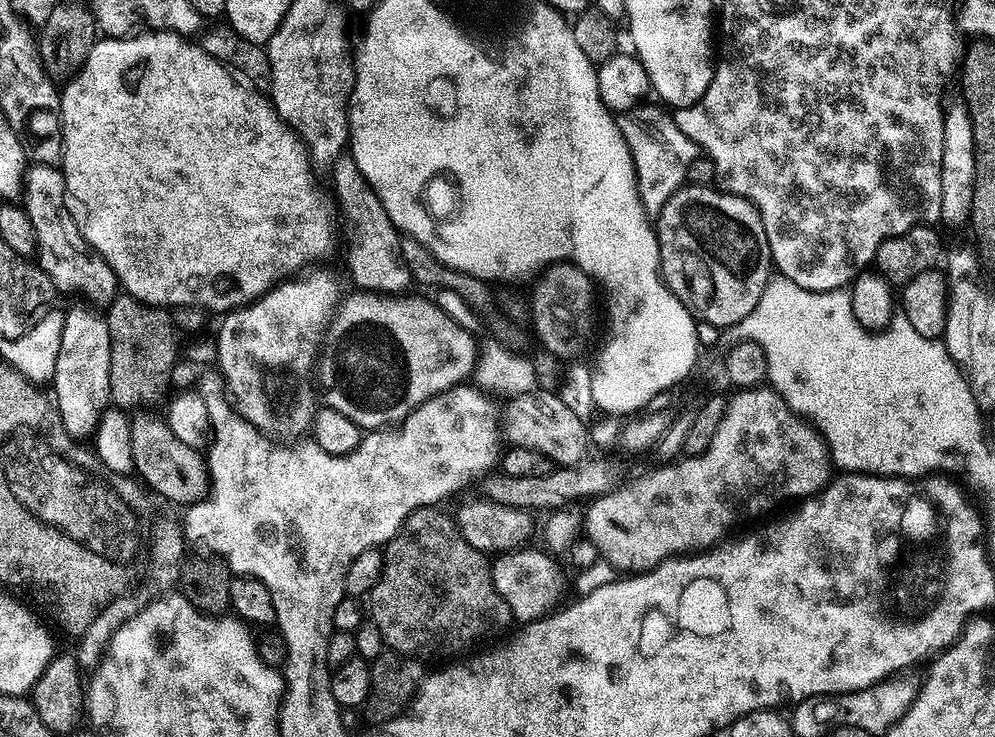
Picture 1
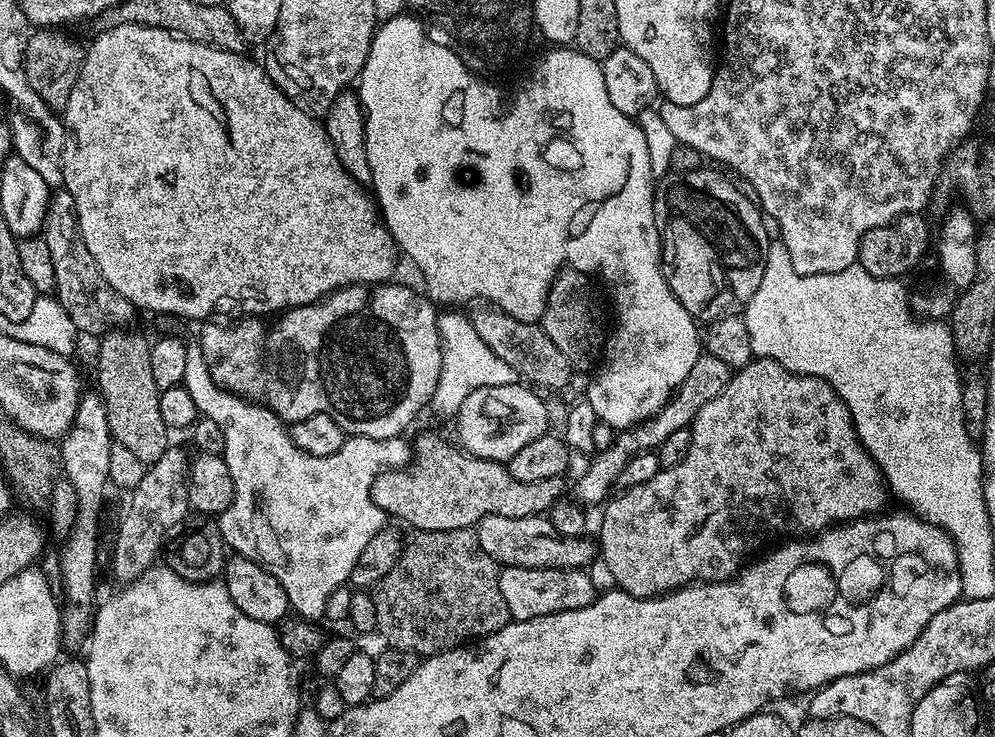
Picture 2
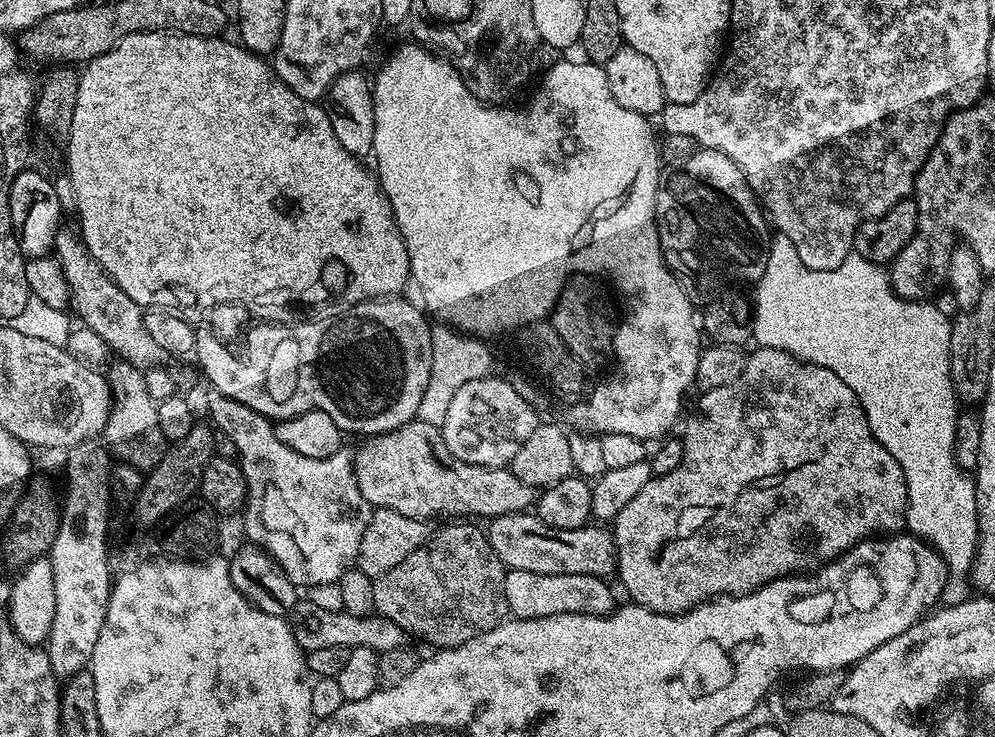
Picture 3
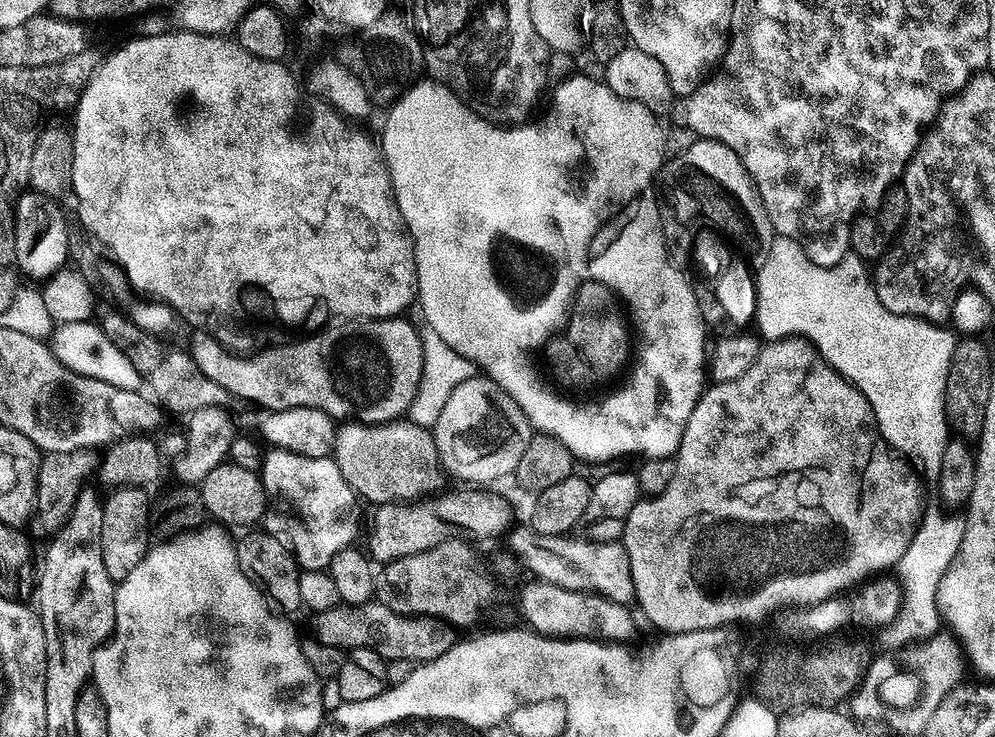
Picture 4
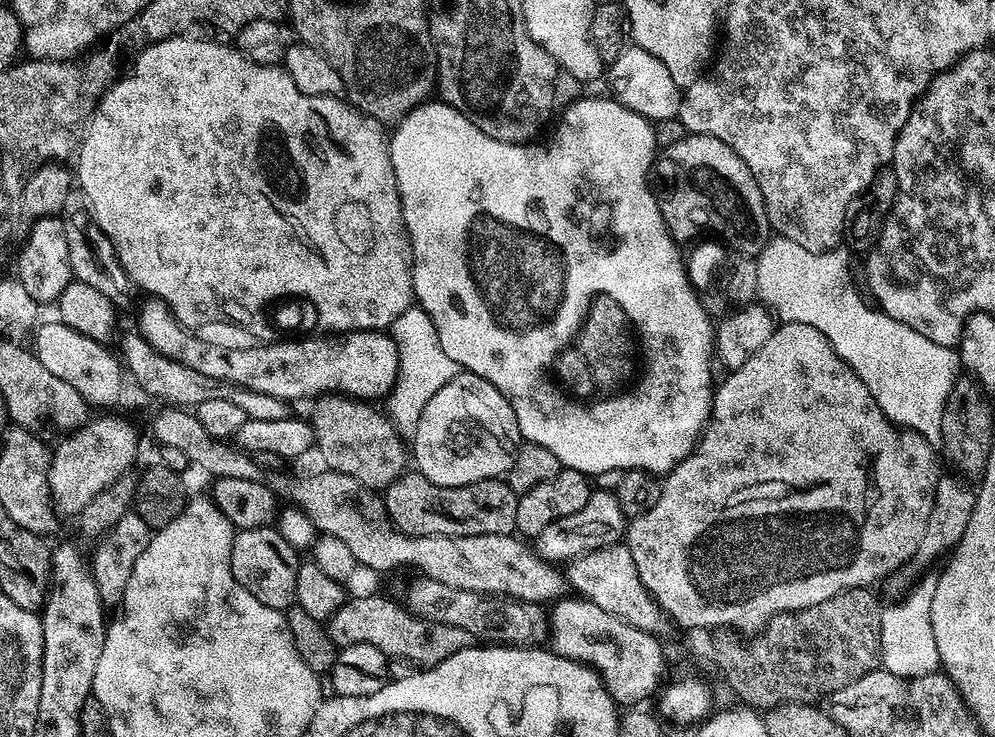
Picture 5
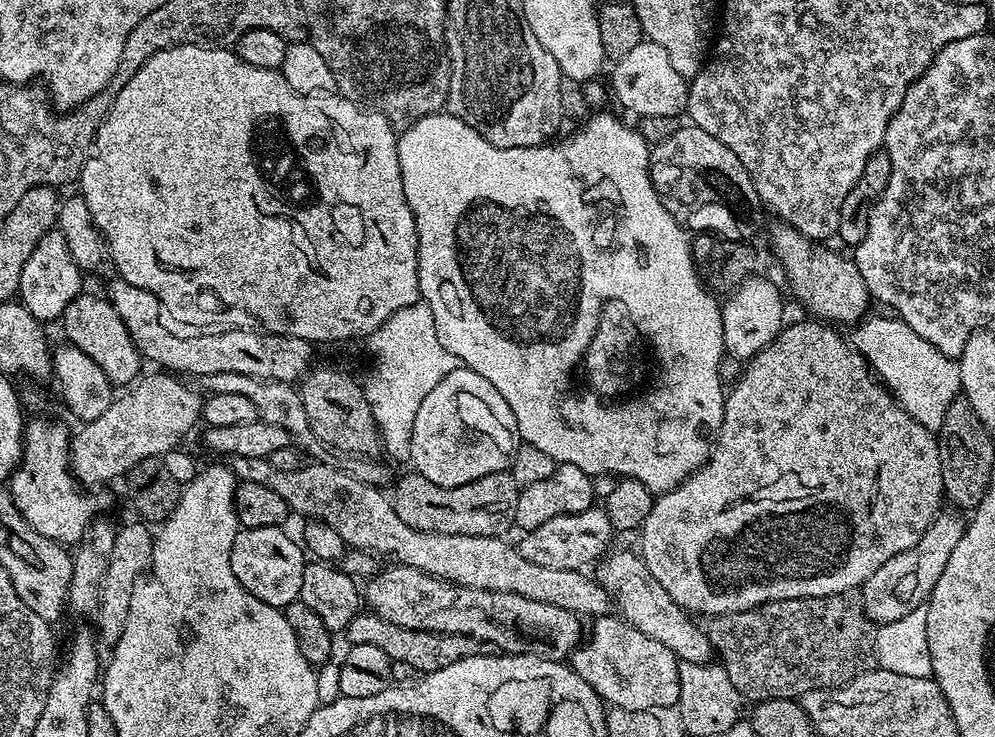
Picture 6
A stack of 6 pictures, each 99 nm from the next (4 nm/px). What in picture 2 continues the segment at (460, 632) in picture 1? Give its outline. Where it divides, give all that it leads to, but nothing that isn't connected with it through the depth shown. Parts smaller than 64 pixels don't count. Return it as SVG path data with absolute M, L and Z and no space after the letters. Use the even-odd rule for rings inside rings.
M472 528L430 530L416 532L412 537L409 535L398 562L394 562L390 574L386 574L374 589L379 635L384 635L391 647L427 658L449 652L451 648L463 648L469 642L502 630L502 626L510 622L510 617L506 601L502 599L502 589L498 586L500 570L501 565L482 550Z

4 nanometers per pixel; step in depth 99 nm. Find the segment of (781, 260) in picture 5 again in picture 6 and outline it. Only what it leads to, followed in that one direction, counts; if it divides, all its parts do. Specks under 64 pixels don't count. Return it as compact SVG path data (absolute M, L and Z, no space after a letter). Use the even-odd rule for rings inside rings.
M868 318L855 329L854 347L864 355L871 371L882 381L885 388L895 396L896 401L926 430L939 433L942 418L953 398L961 395L959 363L943 356L937 348L930 346L926 338L914 334L903 320L872 320Z

